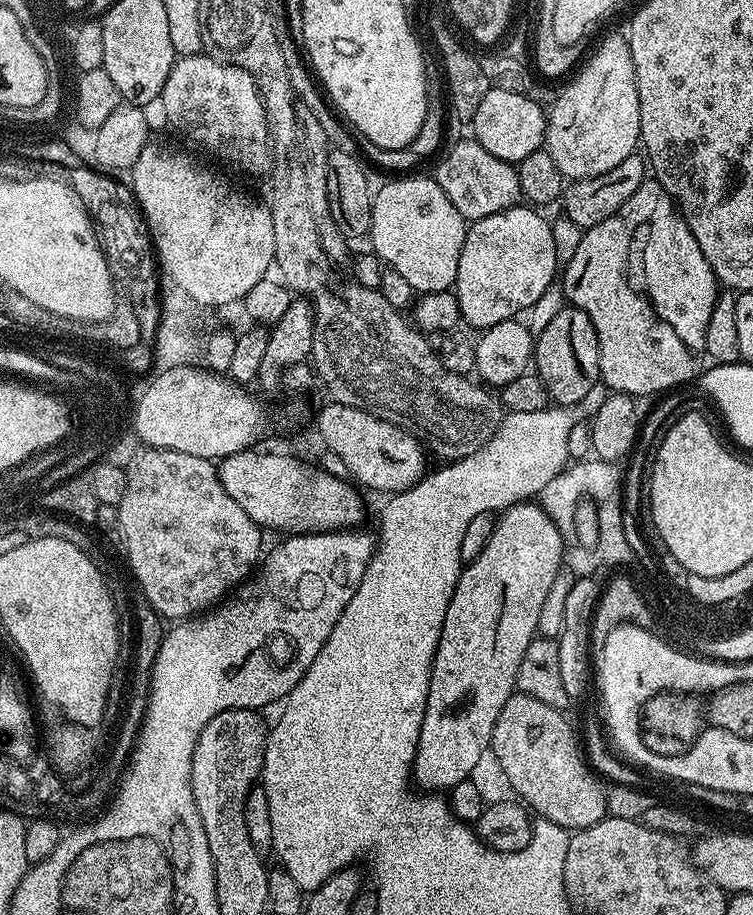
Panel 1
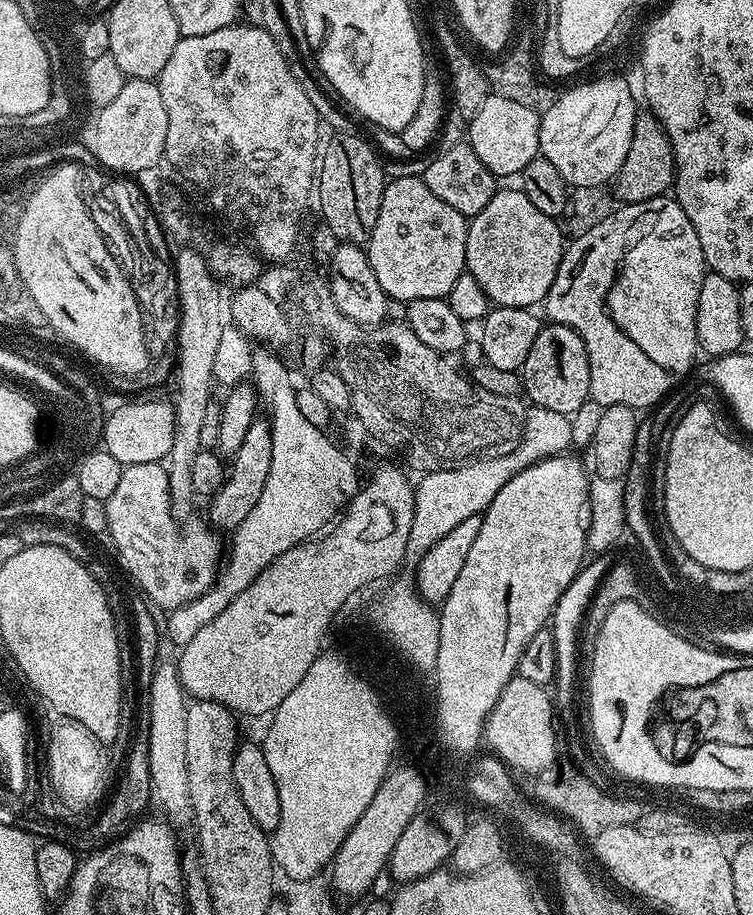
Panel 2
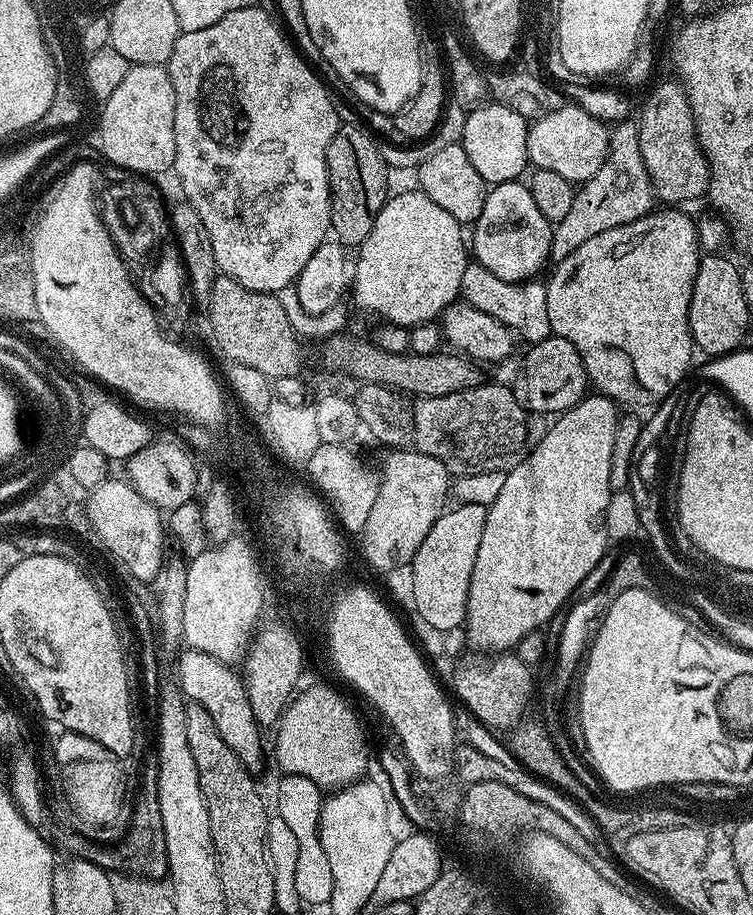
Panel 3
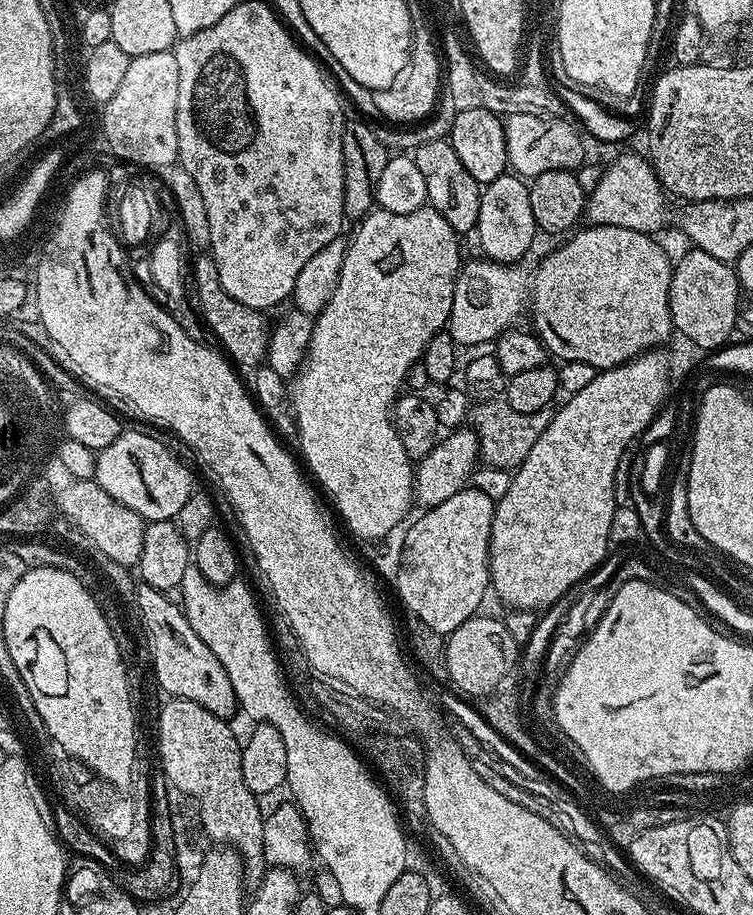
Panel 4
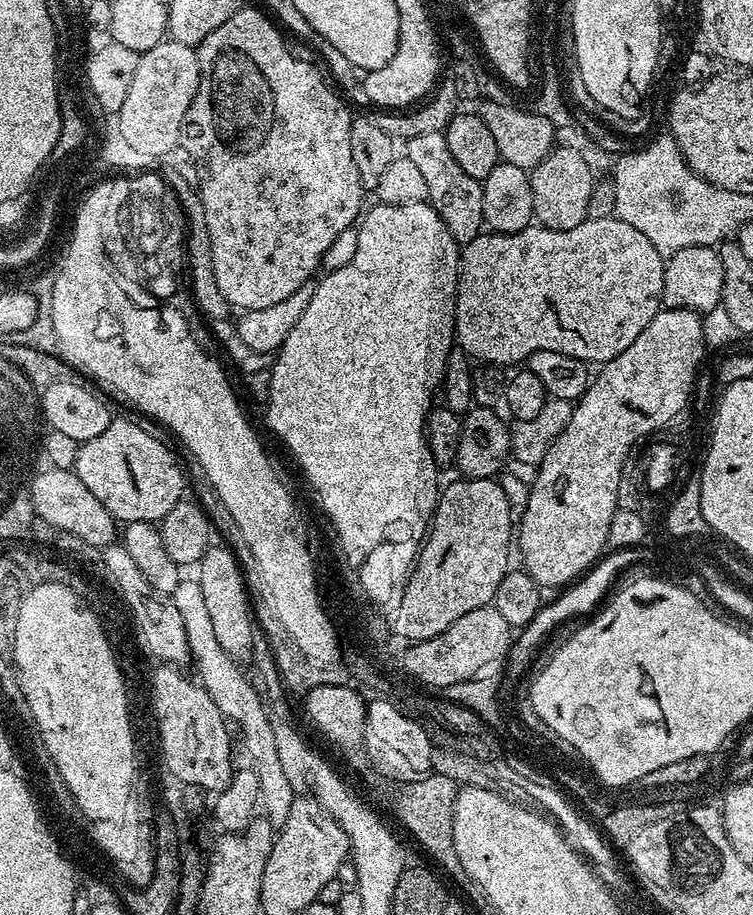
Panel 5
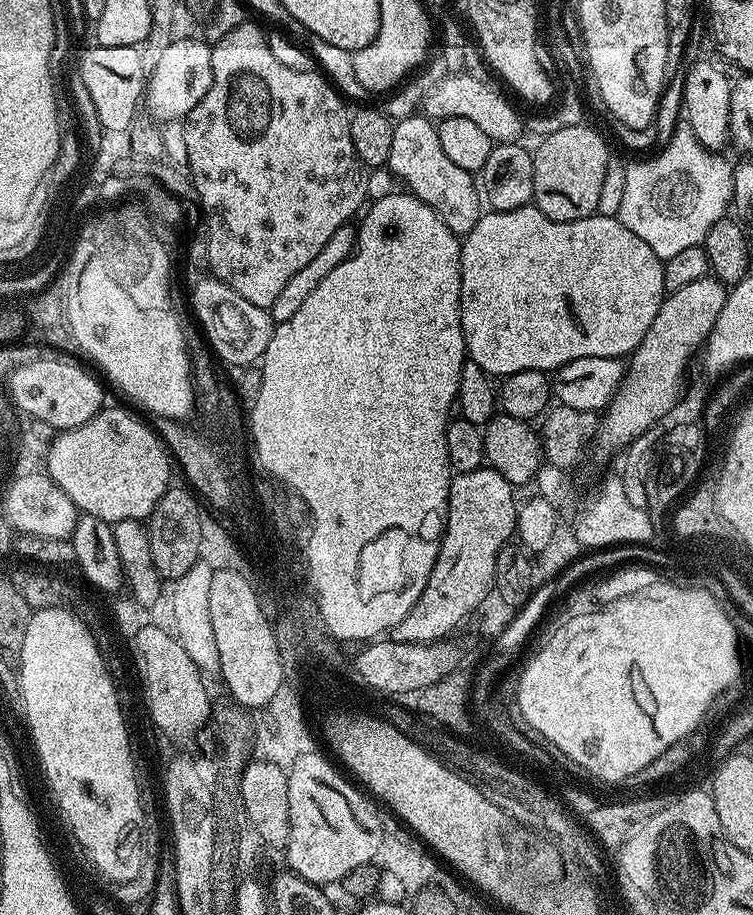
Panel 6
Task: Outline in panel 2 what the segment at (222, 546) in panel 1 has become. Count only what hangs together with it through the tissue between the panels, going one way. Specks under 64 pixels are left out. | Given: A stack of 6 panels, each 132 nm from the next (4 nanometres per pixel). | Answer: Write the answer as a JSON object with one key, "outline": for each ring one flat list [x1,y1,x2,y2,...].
{"outline":[[163,463,127,465,105,510,110,543,128,561,132,575,139,577,143,595,149,601,171,610,212,589,226,556,225,541,223,544,208,526,194,529,189,536,176,532,178,522,171,516,168,473]]}

